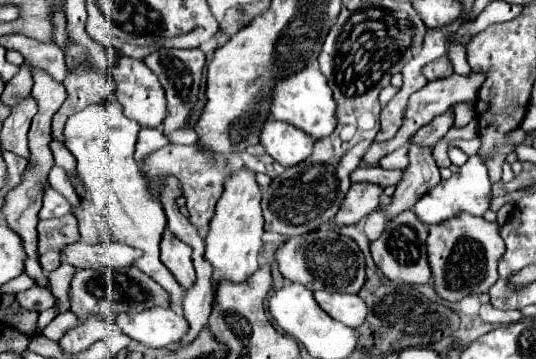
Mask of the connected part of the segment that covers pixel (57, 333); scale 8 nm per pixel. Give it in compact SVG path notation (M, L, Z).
M71 311L57 315L44 329L43 335L48 339L58 342L65 332L80 324L77 316Z

